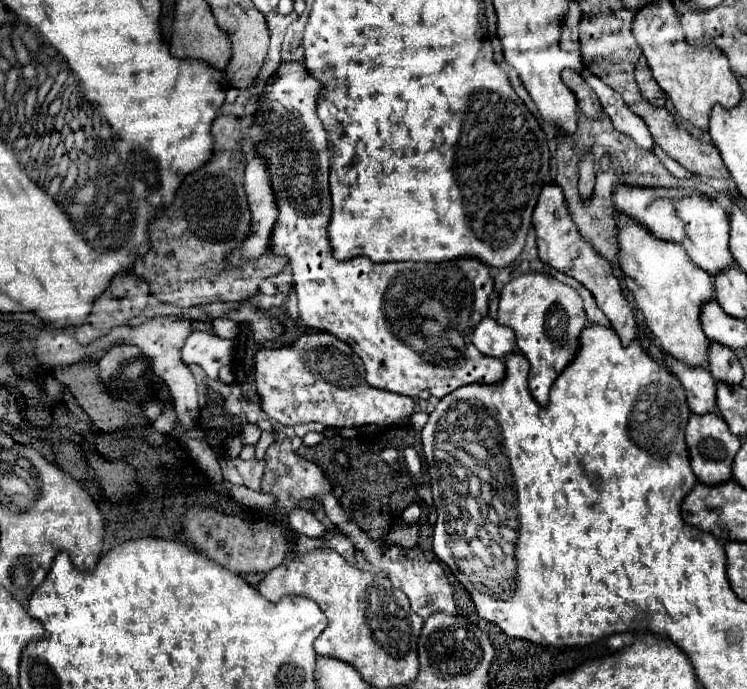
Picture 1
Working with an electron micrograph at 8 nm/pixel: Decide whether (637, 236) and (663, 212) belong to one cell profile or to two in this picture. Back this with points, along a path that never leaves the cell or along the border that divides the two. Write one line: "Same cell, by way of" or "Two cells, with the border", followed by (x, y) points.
Two cells, with the border (615, 213), (625, 214), (629, 219), (636, 220), (637, 223), (648, 228), (657, 239), (678, 243), (684, 248)

